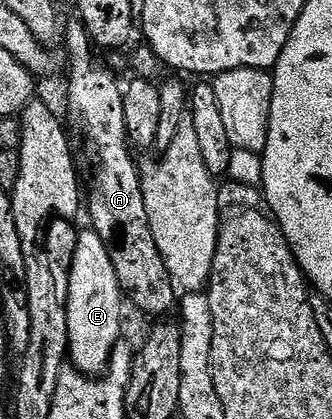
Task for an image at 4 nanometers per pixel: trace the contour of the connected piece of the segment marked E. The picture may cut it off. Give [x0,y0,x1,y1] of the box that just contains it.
[66,228,126,375]

